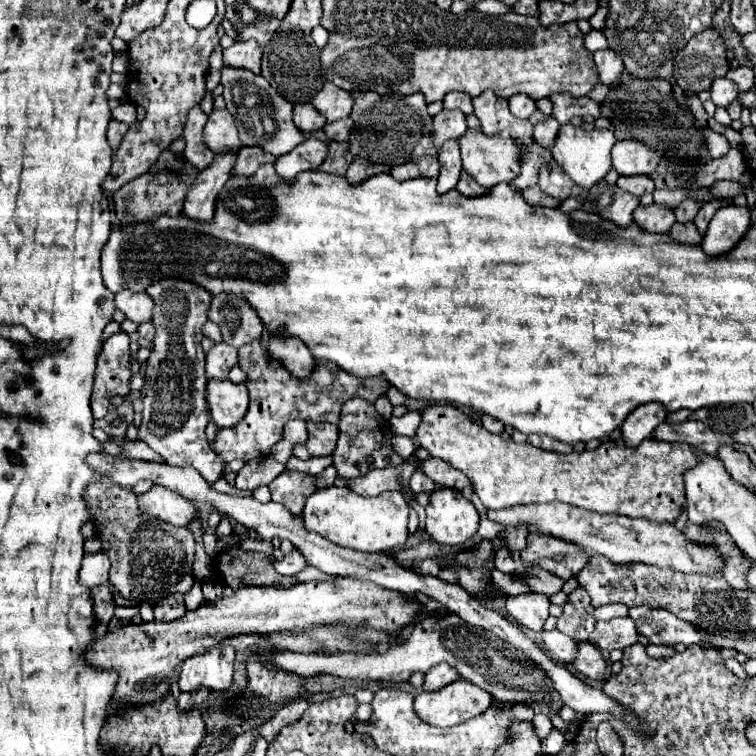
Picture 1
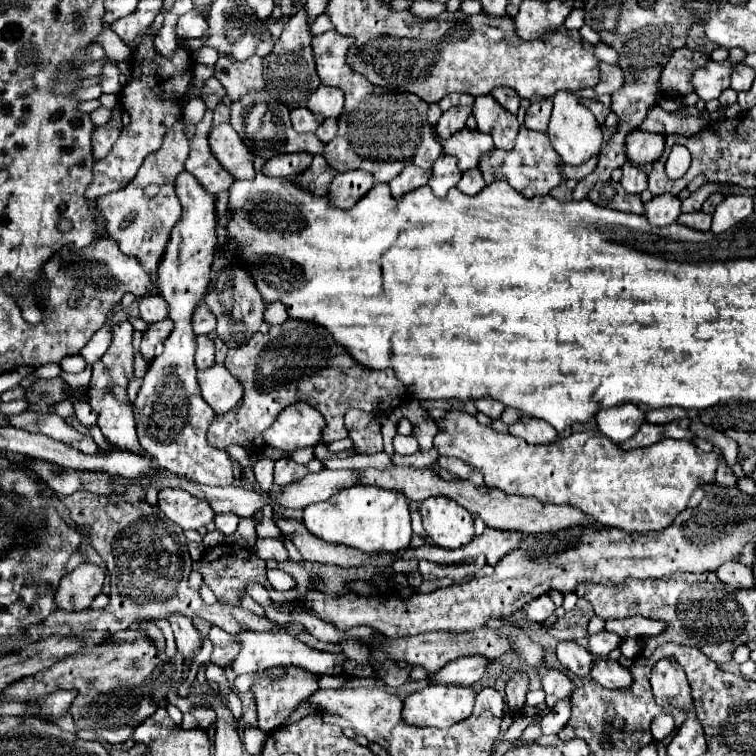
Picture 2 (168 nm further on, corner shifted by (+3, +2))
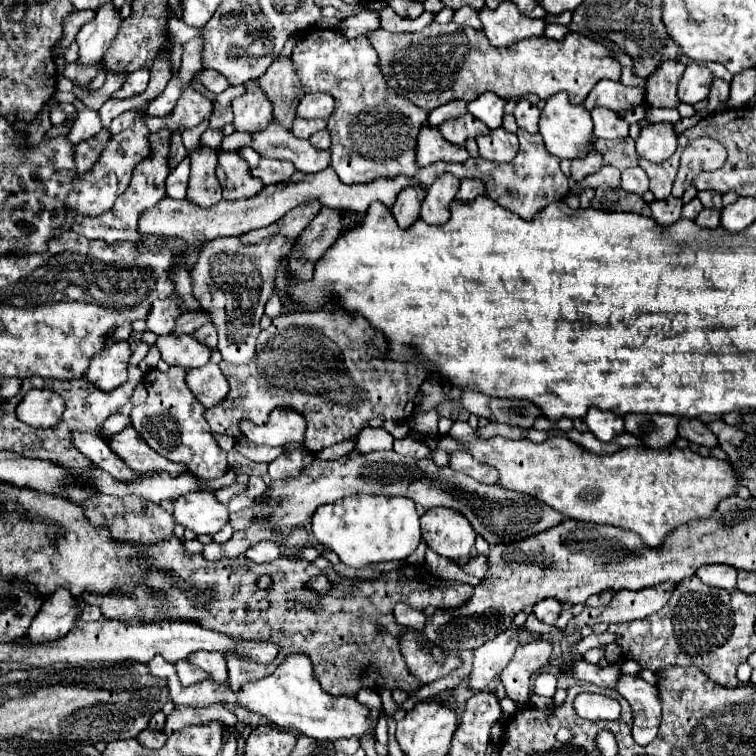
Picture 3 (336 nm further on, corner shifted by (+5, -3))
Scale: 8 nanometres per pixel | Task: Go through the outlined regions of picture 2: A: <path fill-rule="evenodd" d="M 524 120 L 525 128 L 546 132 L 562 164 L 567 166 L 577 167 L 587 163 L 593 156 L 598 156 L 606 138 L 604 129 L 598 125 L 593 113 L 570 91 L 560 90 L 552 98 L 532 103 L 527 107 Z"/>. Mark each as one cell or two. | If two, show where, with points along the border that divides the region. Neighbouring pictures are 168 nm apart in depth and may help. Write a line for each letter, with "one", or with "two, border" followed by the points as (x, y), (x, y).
A: two, border (552, 98), (551, 112), (545, 125), (546, 131)

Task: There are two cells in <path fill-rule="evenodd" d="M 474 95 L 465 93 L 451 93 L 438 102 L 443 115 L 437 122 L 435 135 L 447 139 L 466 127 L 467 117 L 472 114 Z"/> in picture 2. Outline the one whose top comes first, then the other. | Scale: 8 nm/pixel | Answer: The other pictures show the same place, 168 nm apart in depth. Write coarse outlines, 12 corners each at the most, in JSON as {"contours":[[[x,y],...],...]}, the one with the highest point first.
{"contours":[[[451,93],[438,102],[445,112],[457,106],[472,106],[474,95]],[[472,106],[448,109],[437,122],[435,135],[447,139],[466,127]]]}

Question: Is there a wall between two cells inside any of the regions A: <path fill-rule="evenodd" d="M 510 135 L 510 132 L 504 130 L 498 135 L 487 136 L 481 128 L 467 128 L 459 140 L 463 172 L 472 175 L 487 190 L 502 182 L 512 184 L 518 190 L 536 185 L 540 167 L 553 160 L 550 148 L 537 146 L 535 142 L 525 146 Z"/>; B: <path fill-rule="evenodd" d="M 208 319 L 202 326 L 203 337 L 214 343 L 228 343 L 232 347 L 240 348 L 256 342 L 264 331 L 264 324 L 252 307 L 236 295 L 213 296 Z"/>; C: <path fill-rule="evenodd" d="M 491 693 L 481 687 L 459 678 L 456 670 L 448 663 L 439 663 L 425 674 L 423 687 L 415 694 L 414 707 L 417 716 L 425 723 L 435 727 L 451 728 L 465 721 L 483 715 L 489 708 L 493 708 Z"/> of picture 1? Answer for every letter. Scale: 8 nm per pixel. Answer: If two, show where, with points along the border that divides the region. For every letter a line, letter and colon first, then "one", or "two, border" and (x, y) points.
A: two, border (525, 146), (521, 152), (520, 171), (512, 183)
B: two, border (209, 320), (212, 320), (219, 327), (223, 341)
C: two, border (458, 678), (436, 690), (422, 690)

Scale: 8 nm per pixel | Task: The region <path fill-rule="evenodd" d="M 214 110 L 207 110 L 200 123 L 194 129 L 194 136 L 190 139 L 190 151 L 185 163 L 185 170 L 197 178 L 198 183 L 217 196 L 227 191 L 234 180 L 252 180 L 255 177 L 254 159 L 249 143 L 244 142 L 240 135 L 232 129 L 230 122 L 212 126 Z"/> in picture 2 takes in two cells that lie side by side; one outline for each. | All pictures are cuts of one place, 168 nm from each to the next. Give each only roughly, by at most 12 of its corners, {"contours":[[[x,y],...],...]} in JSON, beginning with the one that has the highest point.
{"contours":[[[207,110],[190,139],[185,170],[217,196],[234,178],[209,146],[214,110]],[[230,122],[209,134],[213,156],[234,180],[255,177],[249,143]]]}

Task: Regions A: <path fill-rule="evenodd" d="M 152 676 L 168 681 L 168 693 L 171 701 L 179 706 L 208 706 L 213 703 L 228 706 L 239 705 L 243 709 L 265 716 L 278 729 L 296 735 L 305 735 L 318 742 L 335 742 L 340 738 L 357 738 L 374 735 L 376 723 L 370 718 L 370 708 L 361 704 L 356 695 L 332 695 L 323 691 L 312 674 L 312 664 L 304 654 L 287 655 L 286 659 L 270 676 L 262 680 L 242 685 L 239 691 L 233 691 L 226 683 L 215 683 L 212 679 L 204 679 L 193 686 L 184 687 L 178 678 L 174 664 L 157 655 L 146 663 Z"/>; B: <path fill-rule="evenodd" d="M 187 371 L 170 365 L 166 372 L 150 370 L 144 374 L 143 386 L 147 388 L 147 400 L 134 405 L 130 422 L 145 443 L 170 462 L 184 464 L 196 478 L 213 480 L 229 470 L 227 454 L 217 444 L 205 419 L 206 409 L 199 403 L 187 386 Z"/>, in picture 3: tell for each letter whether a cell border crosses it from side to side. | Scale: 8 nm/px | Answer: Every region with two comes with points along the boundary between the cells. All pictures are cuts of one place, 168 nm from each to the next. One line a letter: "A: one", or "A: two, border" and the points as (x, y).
A: one
B: one

